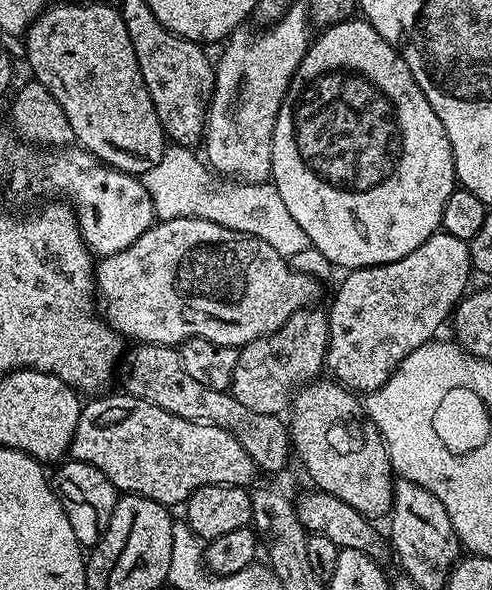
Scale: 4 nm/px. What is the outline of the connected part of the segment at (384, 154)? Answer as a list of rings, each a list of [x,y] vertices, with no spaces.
[[[351,17],[342,23],[334,23],[331,27],[319,30],[307,46],[300,65],[294,70],[292,81],[286,90],[284,101],[280,105],[280,113],[276,117],[276,125],[272,133],[272,153],[270,154],[270,179],[280,191],[288,213],[304,232],[309,246],[319,251],[330,263],[345,269],[359,267],[375,267],[392,261],[400,261],[400,257],[408,257],[412,249],[420,249],[428,237],[439,234],[444,213],[444,201],[456,189],[454,174],[454,158],[452,145],[448,141],[448,133],[444,133],[444,125],[440,125],[440,117],[436,117],[436,109],[424,97],[420,85],[412,77],[408,65],[398,55],[398,48],[393,47],[365,18]]]

